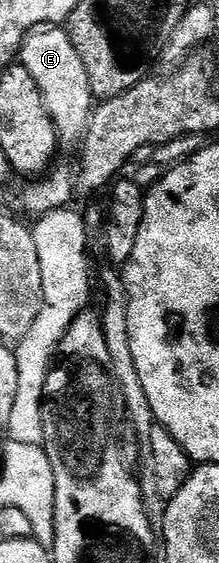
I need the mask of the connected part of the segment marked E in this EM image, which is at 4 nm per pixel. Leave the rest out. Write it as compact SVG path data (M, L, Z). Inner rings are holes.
M38 26L21 44L19 62L35 78L35 86L39 86L39 94L45 103L47 114L51 118L58 137L69 144L76 145L85 135L85 128L95 107L95 97L91 90L91 82L87 78L87 66L83 66L83 58L79 58L79 50L71 46L68 31L61 26Z

